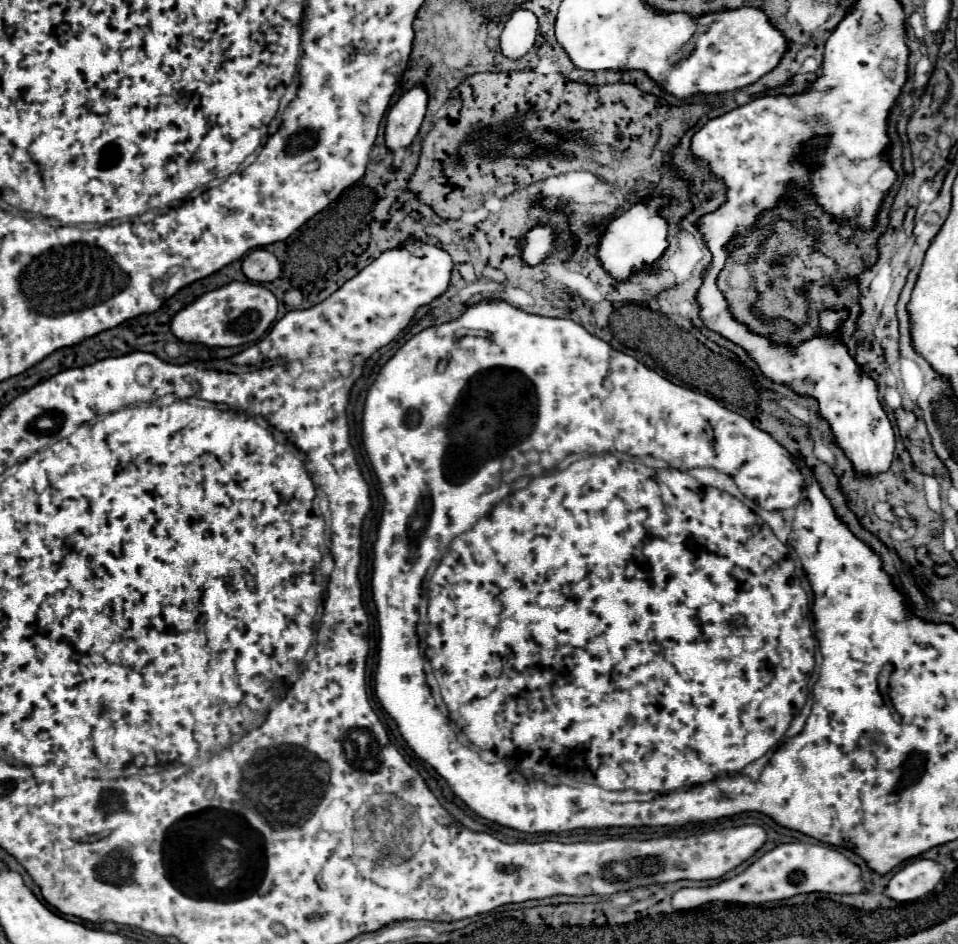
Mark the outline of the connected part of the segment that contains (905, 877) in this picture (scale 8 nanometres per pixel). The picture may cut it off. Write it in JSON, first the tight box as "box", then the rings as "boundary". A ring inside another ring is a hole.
{"box":[884,858,942,902],"boundary":[[[916,858],[900,868],[884,886],[884,894],[896,902],[914,902],[936,888],[942,878],[942,868],[934,860]]]}

